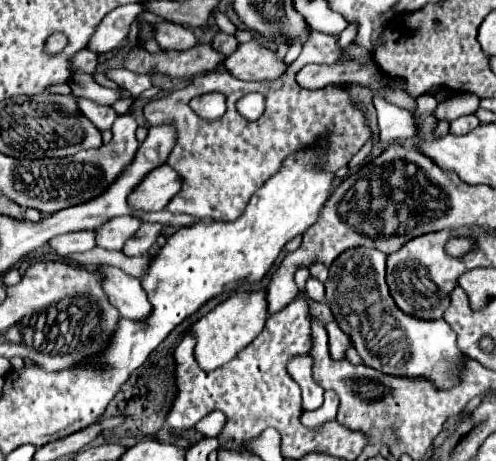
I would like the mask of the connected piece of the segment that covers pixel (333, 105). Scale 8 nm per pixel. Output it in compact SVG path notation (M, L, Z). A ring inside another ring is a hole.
M312 32L310 38L304 42L300 56L288 66L288 70L278 80L266 82L242 82L234 78L230 72L210 72L196 76L194 82L188 86L170 92L160 100L152 100L144 106L144 116L150 126L170 124L176 130L176 144L166 160L170 168L182 178L182 190L170 200L166 206L168 212L184 212L194 218L208 218L208 220L222 220L232 222L242 216L242 210L248 206L252 194L272 178L288 156L294 156L302 150L314 148L316 142L322 148L320 164L328 172L338 172L346 166L352 156L368 142L370 128L360 114L360 110L352 104L348 94L336 86L326 86L322 90L306 90L300 88L294 80L298 70L310 62L324 62L334 64L338 60L340 48L334 36L326 36L320 32ZM250 90L258 90L266 96L266 110L256 122L242 118L234 102ZM206 92L222 92L226 94L228 110L216 122L206 122L196 116L188 102Z

